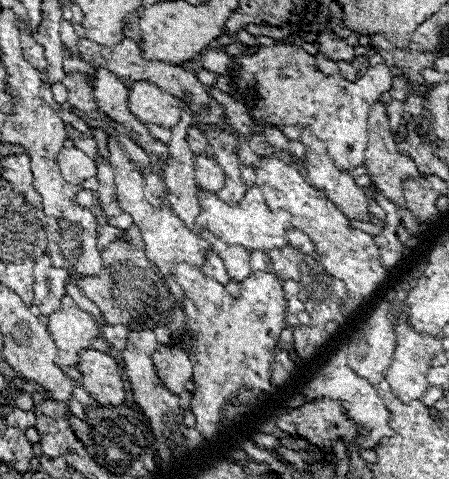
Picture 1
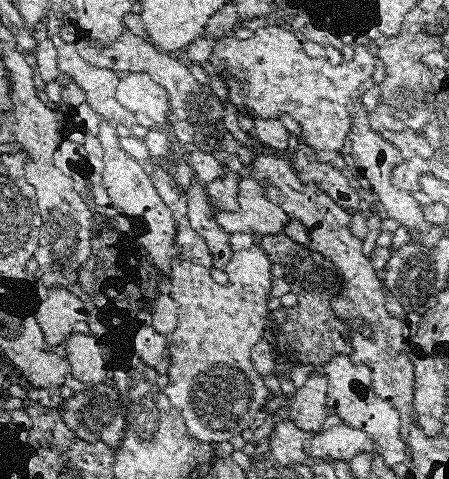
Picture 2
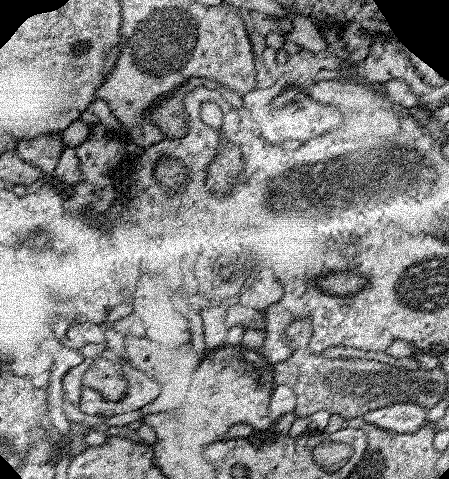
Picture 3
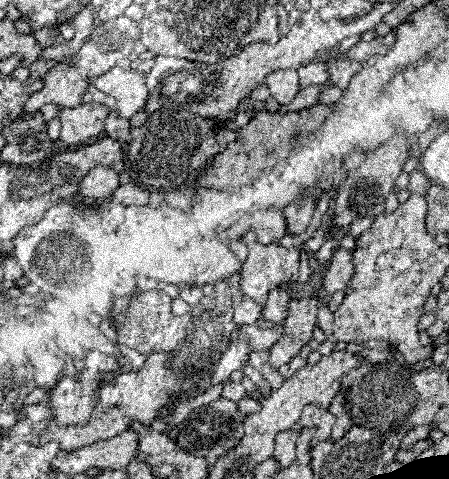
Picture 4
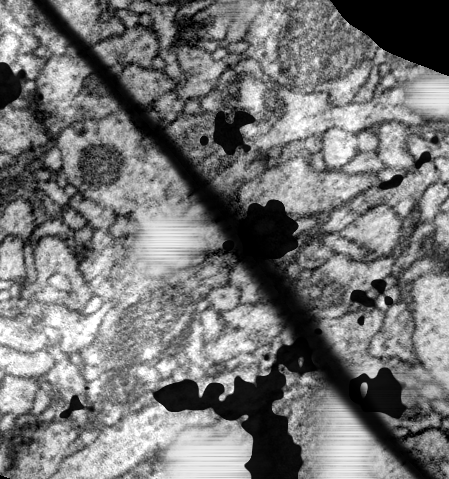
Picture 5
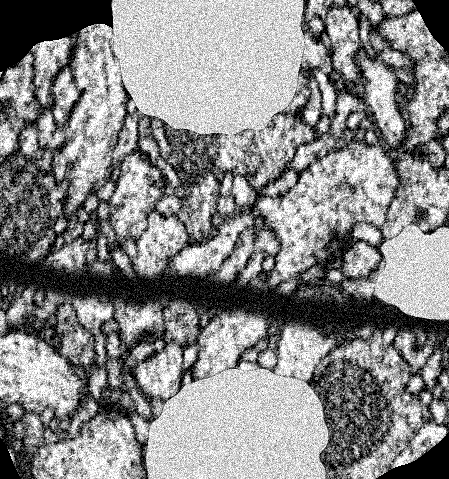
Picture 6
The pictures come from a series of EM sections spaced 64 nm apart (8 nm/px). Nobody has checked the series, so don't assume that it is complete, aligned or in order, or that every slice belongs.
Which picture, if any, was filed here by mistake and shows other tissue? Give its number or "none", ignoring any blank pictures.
3

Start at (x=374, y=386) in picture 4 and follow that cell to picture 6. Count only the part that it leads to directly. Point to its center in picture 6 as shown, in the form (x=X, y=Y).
(x=12, y=209)

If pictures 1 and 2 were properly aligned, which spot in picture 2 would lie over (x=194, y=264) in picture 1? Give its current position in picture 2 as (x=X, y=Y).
(x=179, y=247)

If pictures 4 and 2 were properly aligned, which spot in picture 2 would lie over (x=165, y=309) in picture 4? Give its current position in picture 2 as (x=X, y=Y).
(x=292, y=315)

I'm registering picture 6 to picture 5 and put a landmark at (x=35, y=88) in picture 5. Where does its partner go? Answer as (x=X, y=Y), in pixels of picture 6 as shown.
(x=447, y=161)

